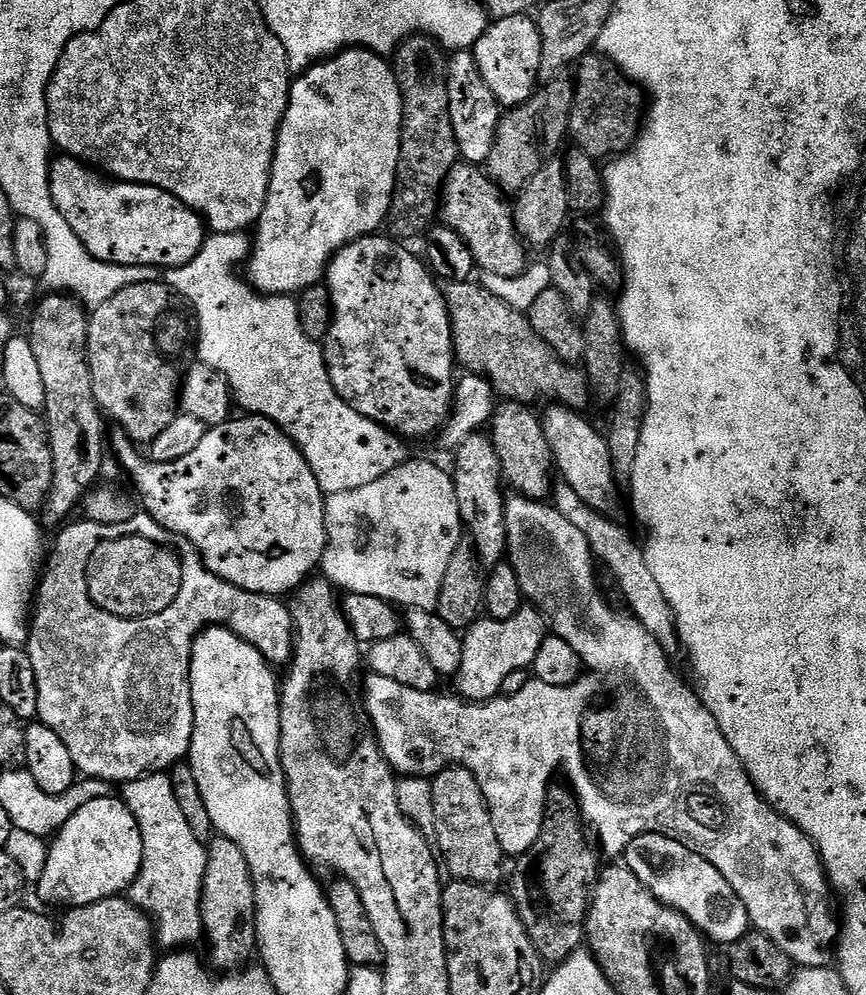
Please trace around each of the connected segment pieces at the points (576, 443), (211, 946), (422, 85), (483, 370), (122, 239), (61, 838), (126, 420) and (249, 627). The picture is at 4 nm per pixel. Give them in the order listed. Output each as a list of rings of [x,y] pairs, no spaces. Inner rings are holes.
[[[556,402],[542,412],[542,425],[544,428],[544,437],[552,451],[555,471],[560,474],[559,479],[563,483],[568,484],[570,490],[574,490],[574,494],[578,496],[587,508],[595,512],[601,512],[602,515],[611,517],[612,511],[619,506],[618,489],[616,482],[612,477],[612,466],[609,460],[609,452],[607,450],[607,442],[605,437],[599,432],[596,433],[582,417],[576,412],[571,412],[568,408],[563,408],[563,403]]]
[[[217,835],[207,845],[208,861],[200,899],[202,936],[208,939],[206,960],[216,970],[236,970],[247,965],[257,951],[256,942],[256,891],[246,858],[234,842]],[[240,964],[240,965],[239,965]],[[216,967],[216,968],[214,968]]]
[[[423,34],[408,37],[394,53],[394,71],[404,103],[404,121],[400,127],[400,157],[396,163],[396,188],[390,209],[391,235],[416,236],[433,223],[432,214],[438,210],[438,193],[448,172],[460,160],[460,148],[448,114],[446,56],[440,45]]]
[[[445,283],[442,288],[452,327],[455,363],[459,367],[461,364],[465,373],[483,374],[491,381],[493,393],[508,402],[532,406],[539,396],[548,400],[544,402],[556,402],[561,399],[560,392],[576,395],[580,400],[589,399],[590,389],[583,371],[576,366],[567,370],[561,367],[562,362],[536,332],[529,331],[528,338],[516,345],[520,328],[528,328],[527,315],[523,311],[515,312],[502,297],[474,283]]]
[[[57,155],[48,170],[52,201],[70,230],[94,258],[122,266],[180,268],[198,254],[206,239],[199,212],[149,184],[130,184],[105,178],[71,156]]]
[[[119,799],[86,802],[51,841],[36,892],[48,904],[81,908],[127,893],[140,872],[144,847],[138,824]]]
[[[163,282],[126,286],[126,290],[118,290],[118,294],[91,309],[88,317],[88,369],[96,407],[137,445],[151,445],[153,438],[170,426],[172,417],[177,415],[176,395],[182,376],[176,373],[176,367],[190,352],[193,340],[194,328],[185,305]]]
[[[136,514],[128,522],[122,522],[121,525],[100,525],[85,518],[80,522],[81,524],[69,523],[59,533],[61,536],[56,540],[56,549],[53,552],[51,549],[46,560],[46,567],[39,577],[38,587],[34,593],[34,607],[30,612],[26,651],[36,683],[36,714],[39,723],[54,730],[54,734],[58,734],[58,738],[62,738],[62,742],[66,742],[66,750],[70,750],[70,758],[74,762],[77,773],[84,775],[85,772],[86,775],[93,776],[93,778],[88,777],[93,781],[120,780],[119,782],[127,782],[136,780],[139,776],[167,773],[173,765],[181,763],[187,757],[188,747],[192,745],[192,705],[188,690],[188,661],[194,637],[209,626],[227,626],[235,636],[258,649],[269,664],[284,666],[291,659],[294,639],[292,619],[287,607],[279,599],[260,596],[256,592],[247,592],[228,584],[225,580],[219,580],[204,567],[203,563],[184,564],[183,558],[174,549],[160,544],[164,539],[169,539],[170,533],[152,516]],[[164,568],[176,568],[172,572],[172,597],[165,604]]]

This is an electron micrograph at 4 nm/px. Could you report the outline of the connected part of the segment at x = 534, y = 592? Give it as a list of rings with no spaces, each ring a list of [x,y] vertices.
[[[519,494],[509,495],[505,499],[502,536],[503,539],[508,539],[506,560],[512,565],[520,587],[521,597],[536,609],[551,635],[568,643],[570,650],[574,650],[574,654],[578,656],[586,671],[573,684],[546,686],[540,680],[533,679],[526,686],[522,686],[522,690],[481,704],[469,702],[454,694],[451,694],[452,696],[439,696],[439,691],[436,690],[431,692],[414,690],[410,686],[402,686],[402,682],[394,682],[390,678],[368,674],[364,680],[364,688],[362,684],[362,708],[366,713],[366,719],[372,731],[376,733],[376,740],[380,744],[380,753],[384,756],[384,761],[389,768],[392,769],[393,773],[404,778],[419,776],[431,778],[449,766],[465,768],[470,775],[476,778],[476,782],[484,795],[484,803],[488,806],[488,813],[494,826],[494,834],[498,836],[498,846],[502,846],[504,855],[508,858],[519,858],[530,850],[530,846],[534,846],[534,842],[538,838],[538,830],[544,821],[546,811],[544,799],[548,796],[548,783],[551,782],[552,775],[555,772],[564,772],[565,778],[572,783],[572,792],[576,795],[577,802],[580,803],[579,815],[589,829],[592,827],[596,831],[596,836],[600,839],[598,848],[603,855],[605,852],[608,856],[616,856],[612,858],[623,857],[629,851],[630,845],[636,837],[650,832],[659,832],[661,836],[667,836],[669,840],[676,840],[680,844],[685,844],[694,854],[698,854],[703,860],[710,862],[710,866],[714,866],[714,870],[718,870],[718,874],[722,874],[722,878],[732,887],[736,897],[746,906],[751,927],[762,935],[770,937],[791,958],[793,965],[799,966],[801,969],[829,967],[833,963],[834,953],[838,948],[842,924],[837,913],[835,916],[832,913],[831,906],[828,905],[830,881],[822,867],[816,845],[812,843],[810,837],[805,836],[800,831],[798,825],[785,820],[756,791],[752,780],[749,779],[747,772],[741,766],[740,759],[734,754],[730,742],[722,734],[718,722],[712,717],[710,710],[706,710],[706,706],[700,700],[699,695],[691,687],[688,689],[680,681],[678,673],[672,672],[671,666],[668,665],[669,657],[659,642],[646,630],[646,626],[642,626],[631,611],[619,612],[618,609],[611,608],[604,601],[604,596],[600,593],[599,586],[596,585],[596,572],[592,569],[594,557],[592,549],[588,547],[588,539],[580,533],[578,526],[571,524],[551,503],[529,500],[527,496]]]

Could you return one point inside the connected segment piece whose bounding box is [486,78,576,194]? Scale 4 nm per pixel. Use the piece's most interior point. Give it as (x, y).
(527, 136)

